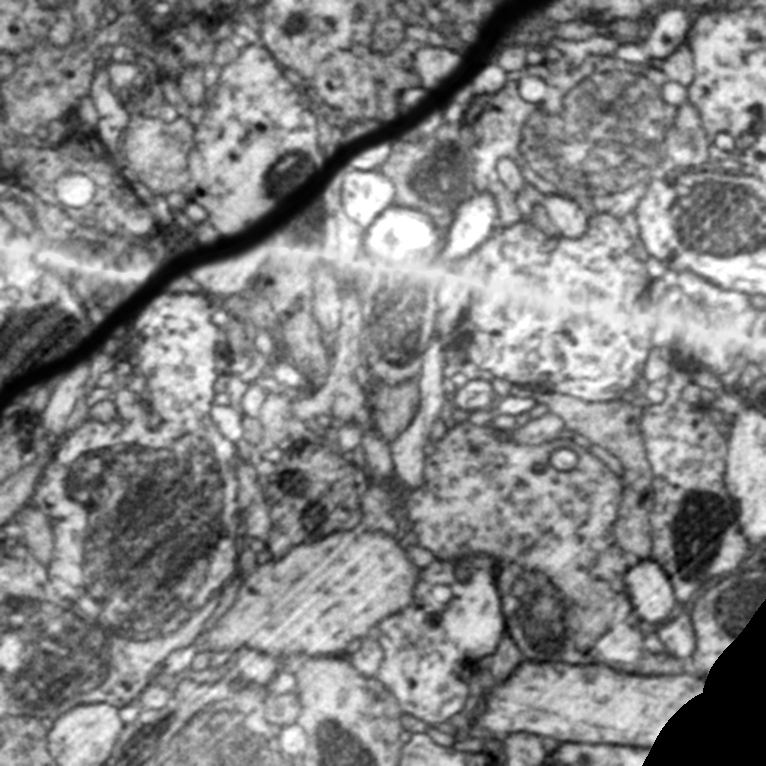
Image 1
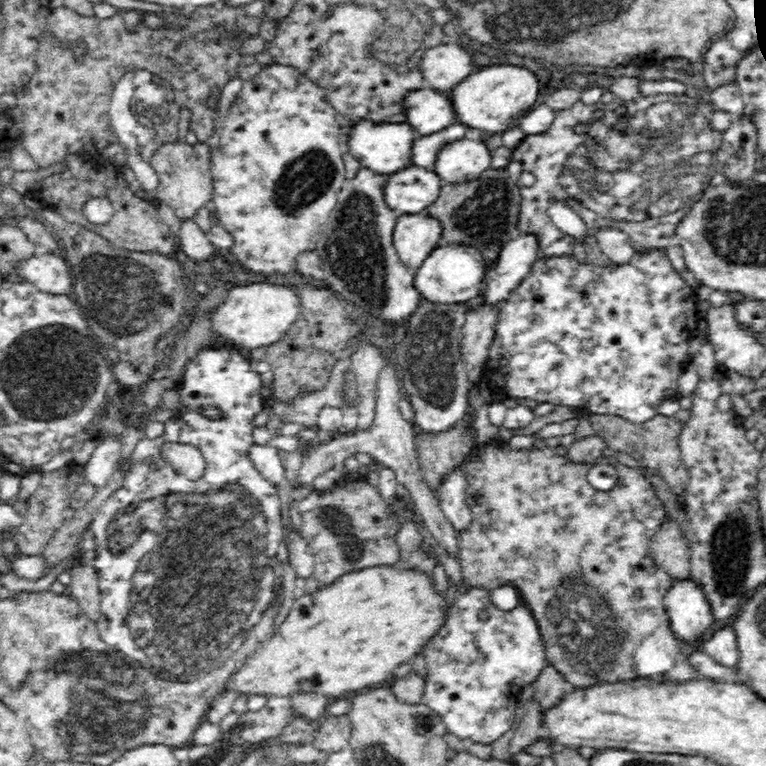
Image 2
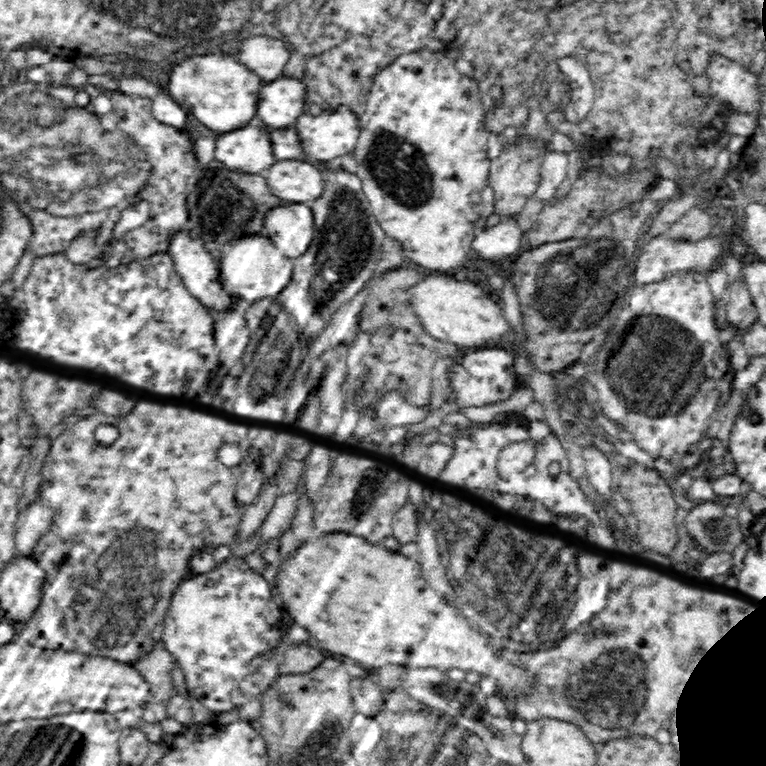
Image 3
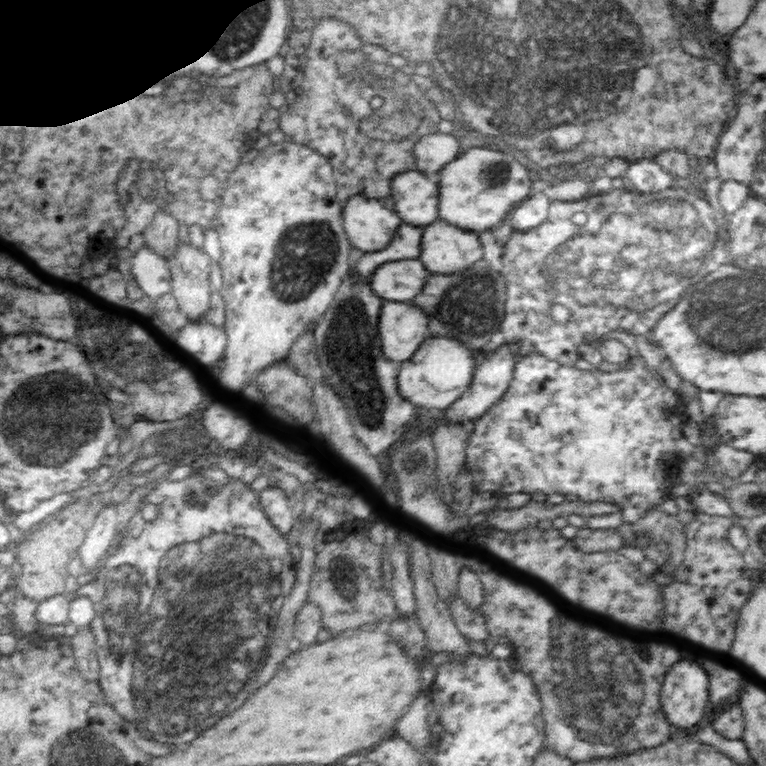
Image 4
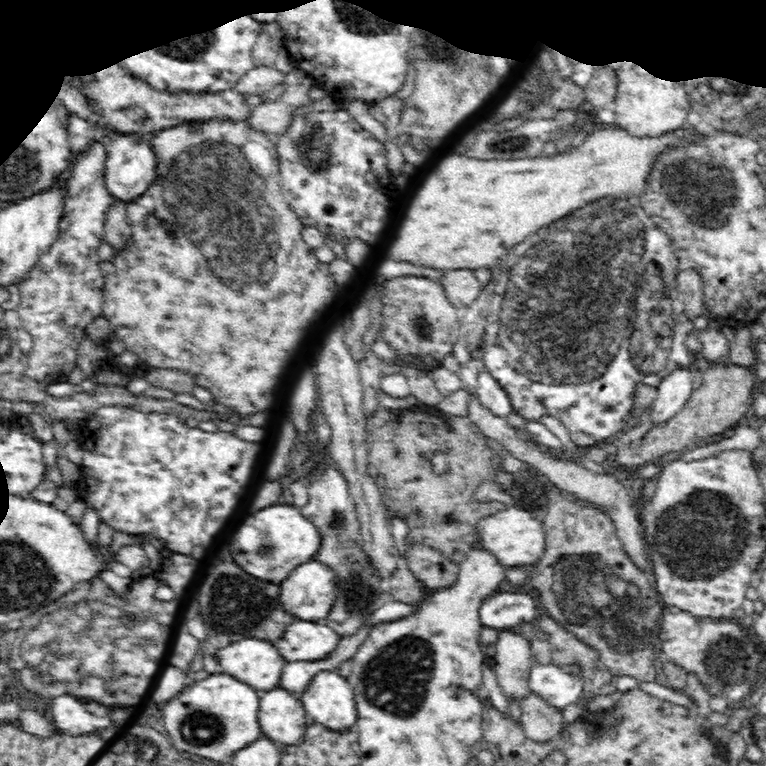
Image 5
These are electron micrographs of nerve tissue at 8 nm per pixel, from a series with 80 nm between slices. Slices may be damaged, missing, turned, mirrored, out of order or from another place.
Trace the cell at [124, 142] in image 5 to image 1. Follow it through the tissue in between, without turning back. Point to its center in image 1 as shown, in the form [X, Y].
[649, 590]

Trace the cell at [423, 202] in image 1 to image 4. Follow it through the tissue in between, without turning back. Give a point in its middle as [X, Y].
[470, 306]

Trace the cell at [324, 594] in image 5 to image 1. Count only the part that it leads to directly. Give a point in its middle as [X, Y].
[365, 192]

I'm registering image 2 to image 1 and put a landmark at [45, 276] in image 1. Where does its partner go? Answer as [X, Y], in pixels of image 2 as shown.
[54, 301]

